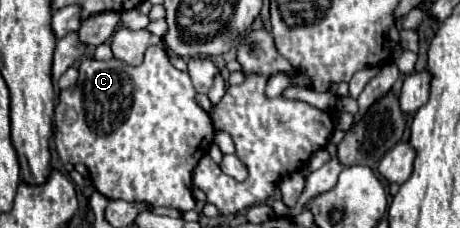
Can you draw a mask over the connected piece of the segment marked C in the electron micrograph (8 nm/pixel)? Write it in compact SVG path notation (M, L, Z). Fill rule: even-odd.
M147 47L141 65L127 65L119 59L83 59L77 85L59 93L55 107L55 145L63 163L83 163L89 169L95 189L107 199L149 203L171 209L195 209L191 173L209 151L215 129L207 111L195 103L195 87L185 71L171 65L159 47Z

